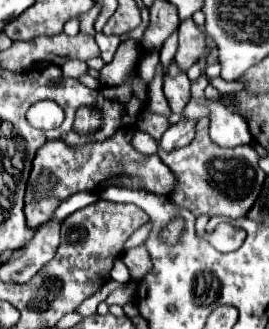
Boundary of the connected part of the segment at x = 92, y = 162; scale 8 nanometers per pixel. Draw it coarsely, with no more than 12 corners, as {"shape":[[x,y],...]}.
{"shape":[[130,131],[70,147],[48,141],[24,195],[30,229],[108,185],[168,195],[174,175]]}

